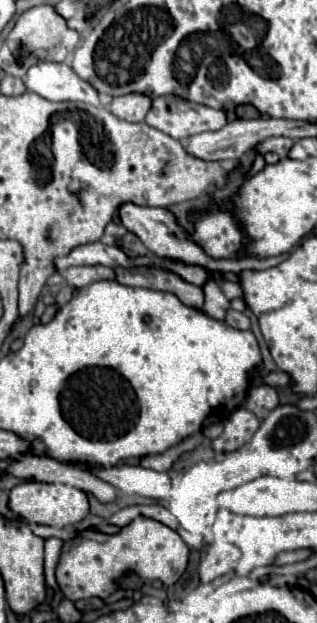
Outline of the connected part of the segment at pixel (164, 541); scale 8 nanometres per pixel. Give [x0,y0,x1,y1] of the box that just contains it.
[56,517,188,601]

